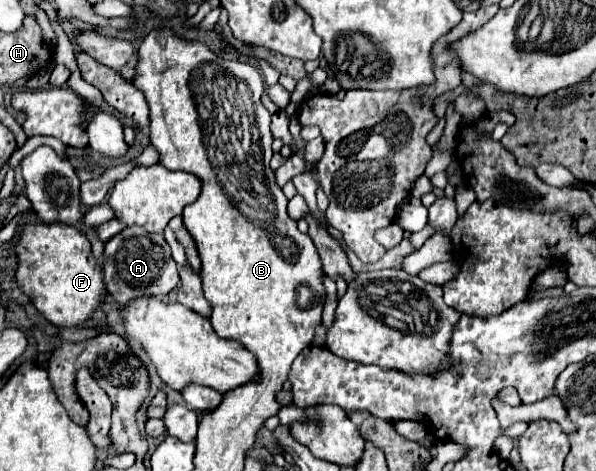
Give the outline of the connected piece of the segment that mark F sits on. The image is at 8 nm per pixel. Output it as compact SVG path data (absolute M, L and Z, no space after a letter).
M26 225L16 253L20 261L16 281L50 323L58 327L78 327L106 301L102 263L94 259L90 241L78 229L66 225Z

